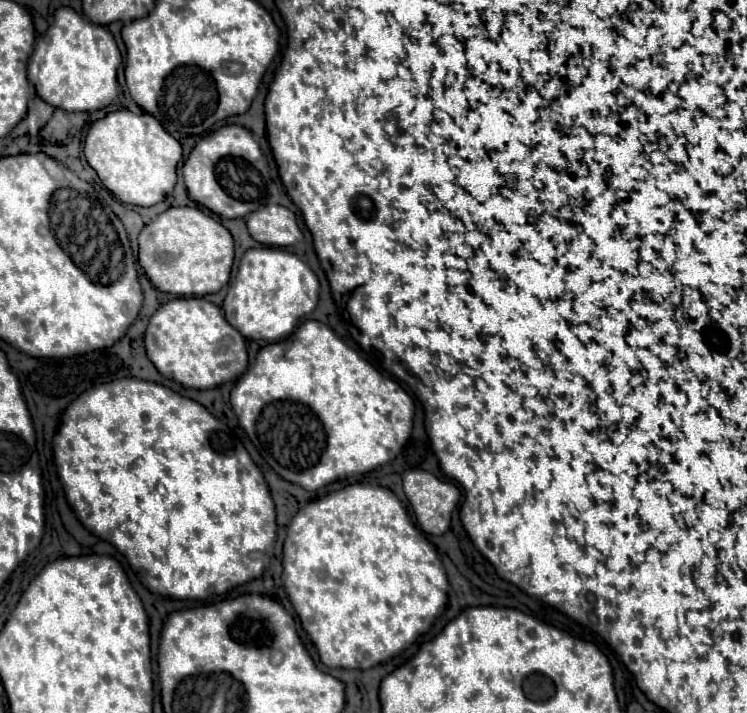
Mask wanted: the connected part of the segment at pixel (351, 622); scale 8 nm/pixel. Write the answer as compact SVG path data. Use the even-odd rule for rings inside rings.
M351 484L345 486L337 492L327 494L325 498L317 498L313 502L309 502L307 506L303 506L291 520L289 528L287 528L287 538L283 544L283 584L285 590L289 594L289 600L301 620L303 630L311 636L313 644L319 650L319 658L325 666L329 668L359 668L359 670L367 670L375 664L387 662L389 658L393 658L395 654L399 654L401 650L405 650L407 646L411 646L415 642L417 636L425 634L431 624L435 622L435 618L443 612L445 604L447 604L447 574L441 566L441 560L433 548L433 544L425 538L425 534L409 520L407 510L403 508L401 500L383 486L371 486L371 484Z

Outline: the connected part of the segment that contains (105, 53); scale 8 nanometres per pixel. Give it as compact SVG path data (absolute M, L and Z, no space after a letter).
M63 6L55 12L55 20L41 40L37 40L27 62L27 78L47 104L67 112L93 112L115 100L119 64L121 52L111 32Z

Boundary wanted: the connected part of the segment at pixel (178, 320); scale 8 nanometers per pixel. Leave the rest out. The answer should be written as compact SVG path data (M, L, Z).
M173 298L159 306L159 310L151 316L147 332L145 332L145 348L149 360L155 368L169 380L175 380L187 388L215 388L227 380L237 380L247 370L247 346L245 338L235 330L223 316L221 308L211 304L205 298Z

